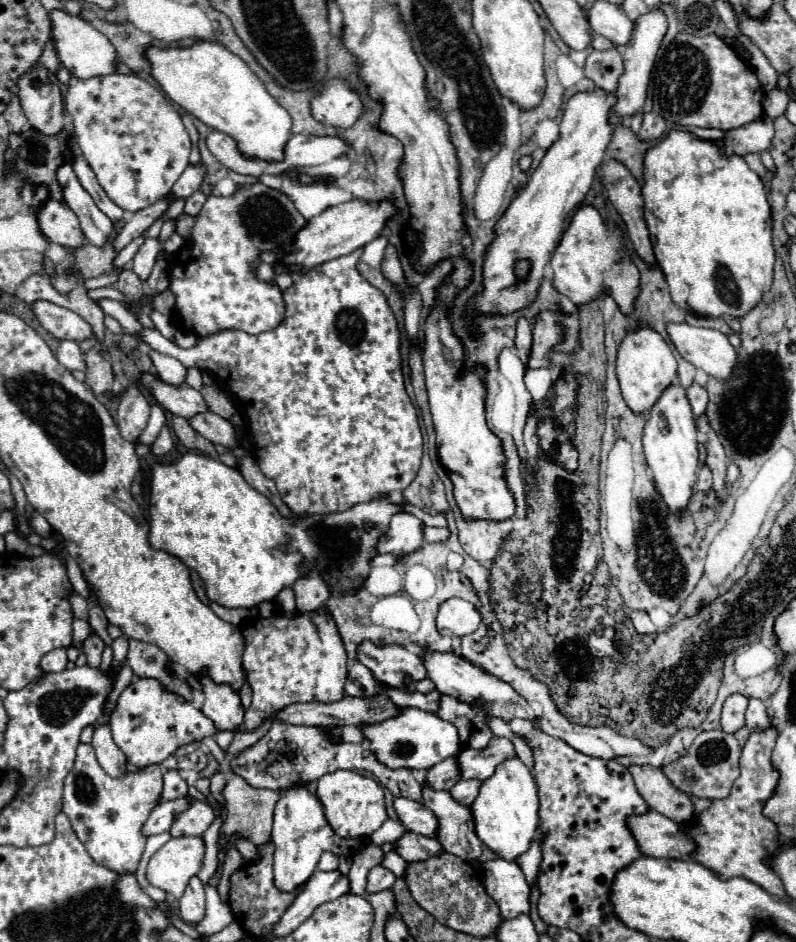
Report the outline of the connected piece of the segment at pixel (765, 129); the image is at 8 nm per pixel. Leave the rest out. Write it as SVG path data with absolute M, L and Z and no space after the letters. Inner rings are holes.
M766 114L758 120L744 124L740 128L734 128L732 132L724 136L724 148L726 154L748 154L748 152L762 152L768 150L774 138L774 122Z

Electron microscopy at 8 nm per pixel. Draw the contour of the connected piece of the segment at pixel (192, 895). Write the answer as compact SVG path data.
M198 876L190 878L184 894L178 900L178 914L188 924L198 924L204 918L204 886Z

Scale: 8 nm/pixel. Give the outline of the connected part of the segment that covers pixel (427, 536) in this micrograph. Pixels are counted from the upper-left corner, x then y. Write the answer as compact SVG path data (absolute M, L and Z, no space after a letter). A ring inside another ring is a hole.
M422 526L424 532L424 540L426 542L436 542L436 540L446 540L448 538L448 530L446 528L432 528L432 526Z

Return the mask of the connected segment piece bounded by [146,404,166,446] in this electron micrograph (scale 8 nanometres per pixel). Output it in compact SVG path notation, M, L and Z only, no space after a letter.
M154 404L152 406L152 414L150 414L150 422L148 422L148 446L152 446L154 444L154 440L156 440L156 436L158 436L158 432L162 430L162 426L164 426L164 410L158 406L158 404Z

